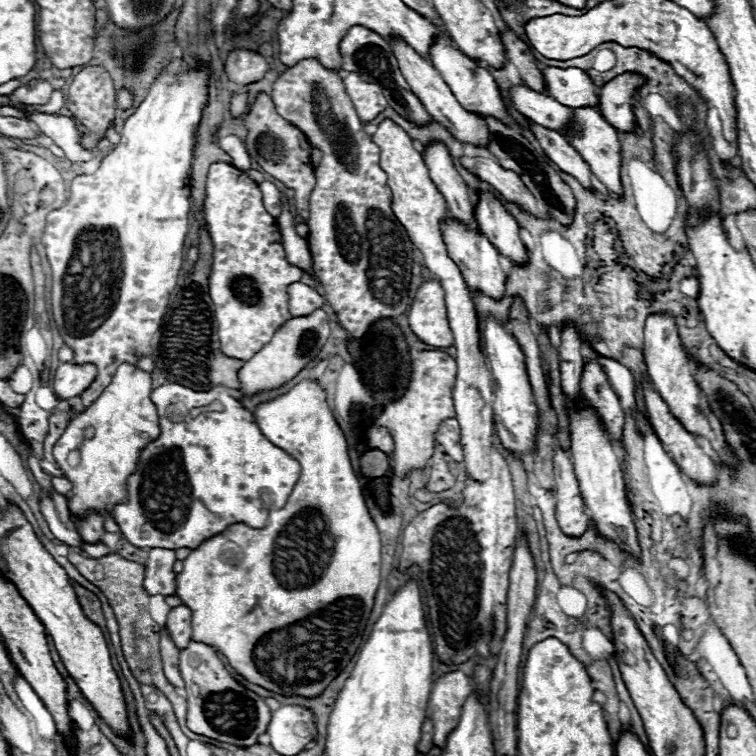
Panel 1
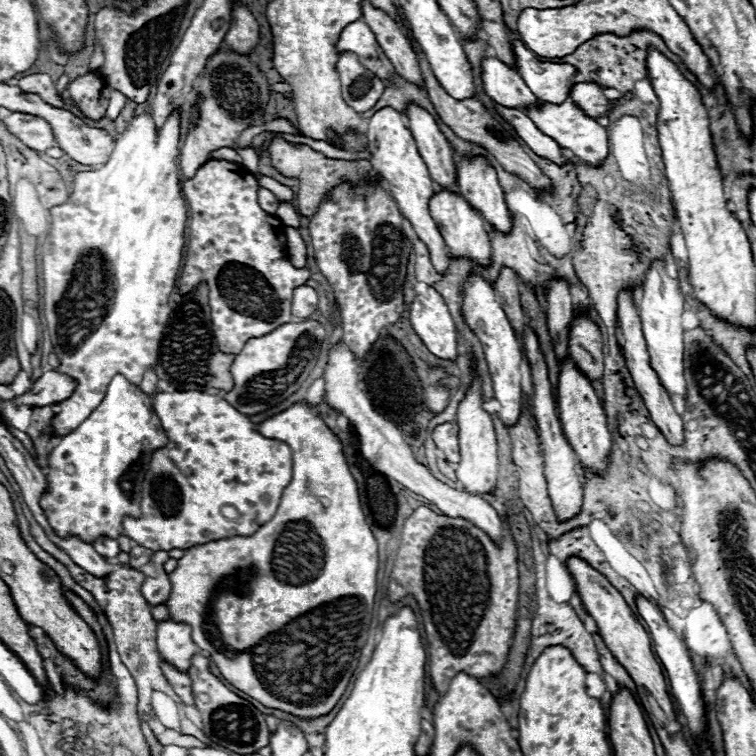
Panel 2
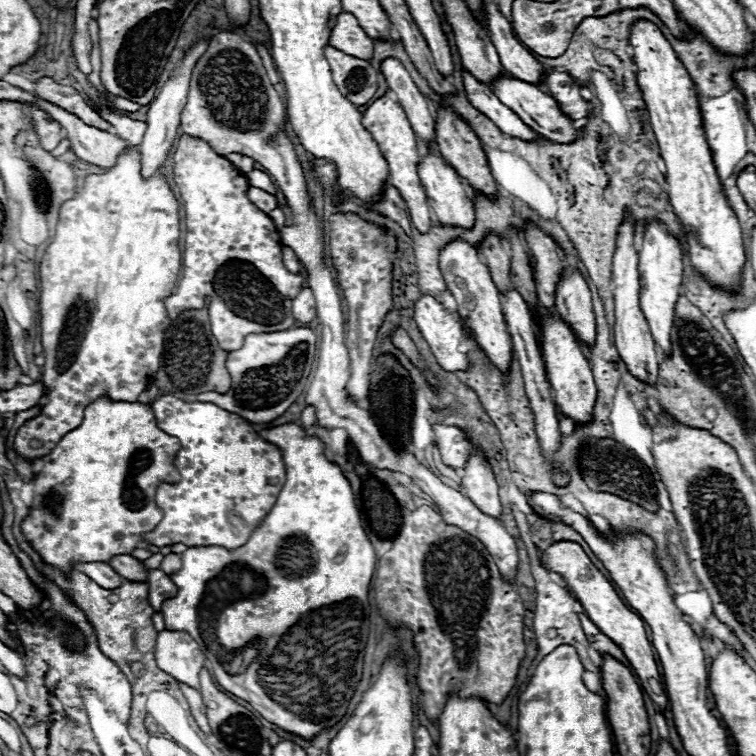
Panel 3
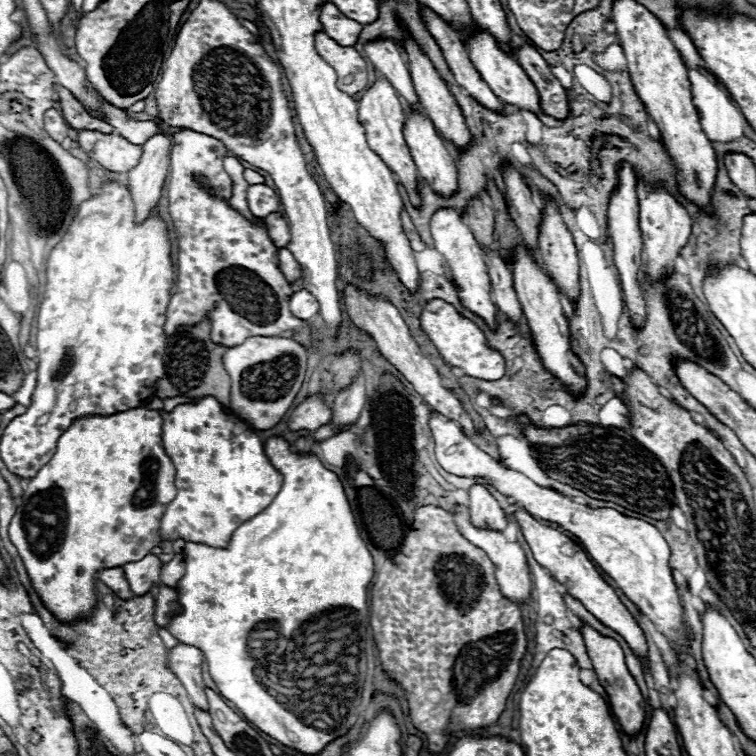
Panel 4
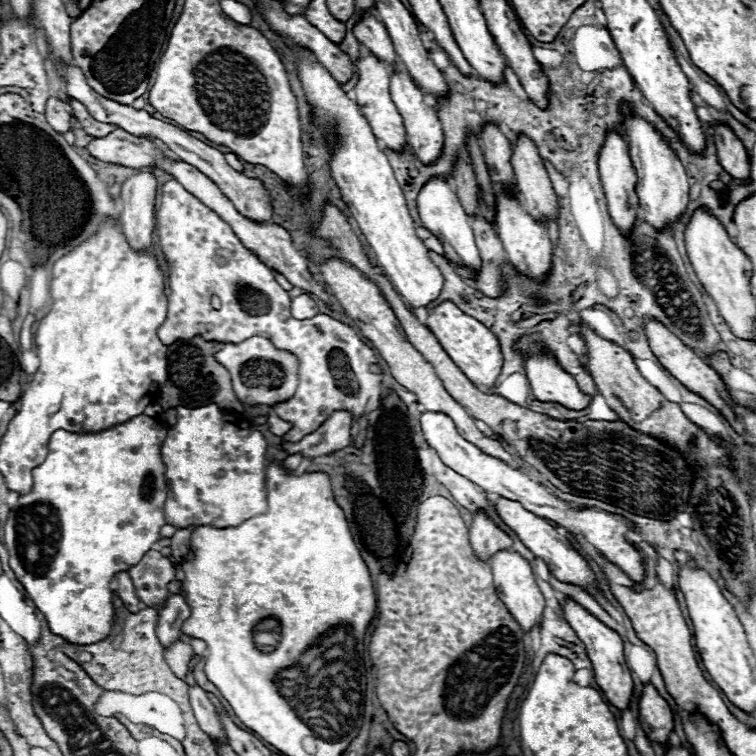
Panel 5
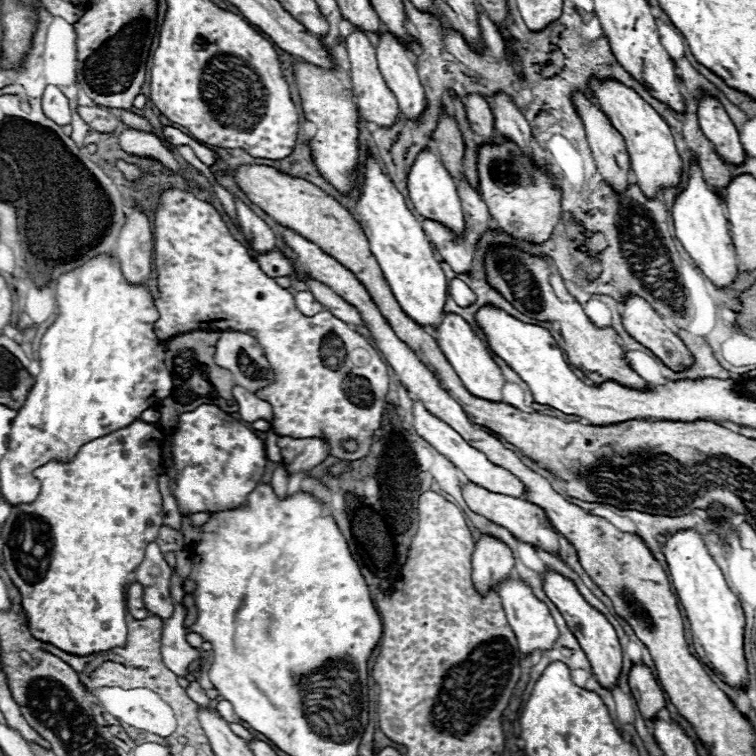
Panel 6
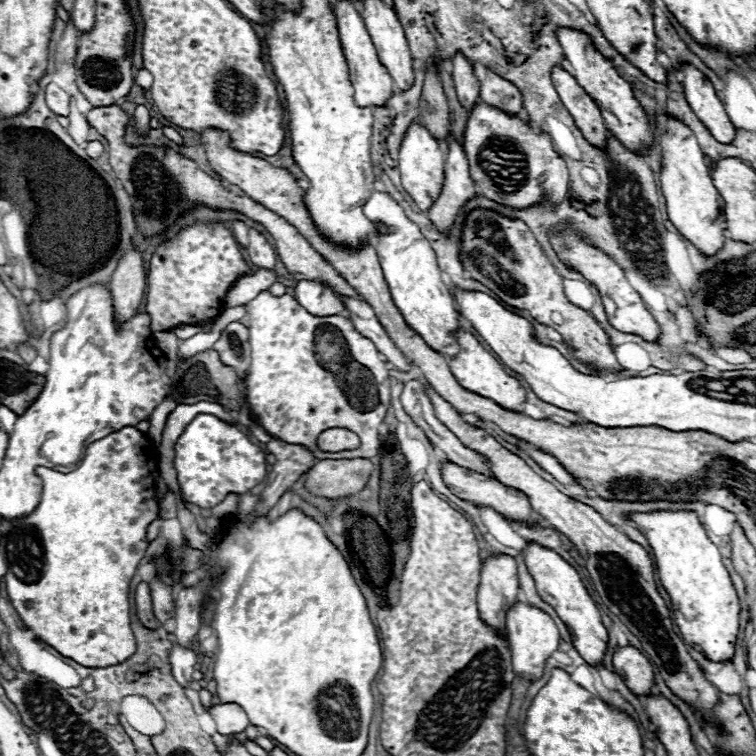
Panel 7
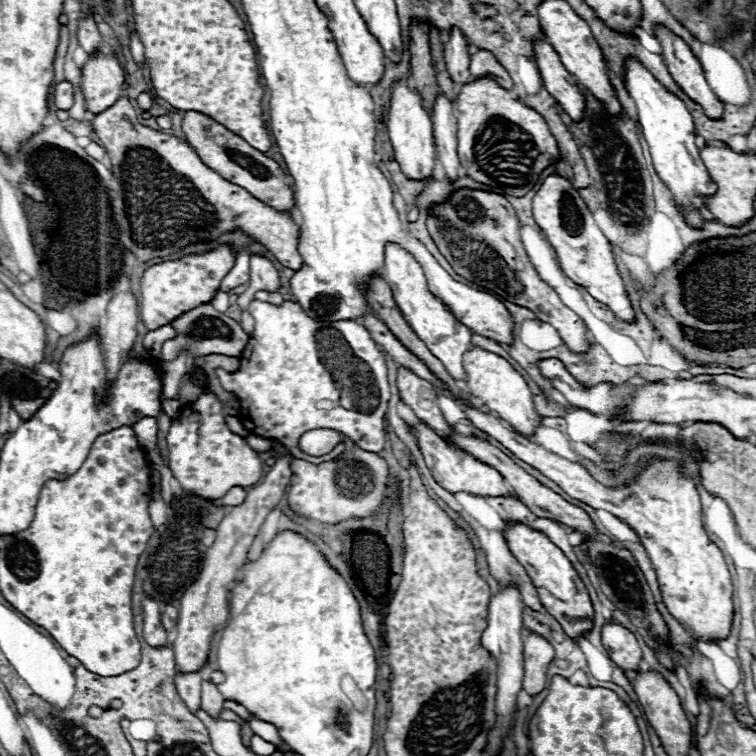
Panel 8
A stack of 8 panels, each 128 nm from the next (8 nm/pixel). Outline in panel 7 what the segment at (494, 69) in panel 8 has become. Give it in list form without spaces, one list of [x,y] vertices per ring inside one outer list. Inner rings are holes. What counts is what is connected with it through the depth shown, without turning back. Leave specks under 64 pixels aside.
[[[488,68],[484,70],[484,80],[480,82],[480,96],[484,102],[502,108],[508,114],[518,114],[522,108],[520,90],[512,82],[498,78],[498,74]]]

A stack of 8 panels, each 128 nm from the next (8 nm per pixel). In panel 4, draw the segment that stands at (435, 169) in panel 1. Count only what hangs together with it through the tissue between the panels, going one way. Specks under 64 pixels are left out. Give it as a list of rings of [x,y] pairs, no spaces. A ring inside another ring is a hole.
[[[378,38],[364,44],[364,52],[372,66],[396,88],[396,92],[412,106],[420,108],[418,96],[414,92],[414,84],[410,80],[408,66],[402,58],[402,50],[390,42],[388,38]]]

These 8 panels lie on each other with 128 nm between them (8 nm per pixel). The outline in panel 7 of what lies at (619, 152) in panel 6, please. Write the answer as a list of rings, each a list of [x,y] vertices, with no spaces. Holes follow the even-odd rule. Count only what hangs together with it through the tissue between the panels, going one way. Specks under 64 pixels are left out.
[[[554,66],[550,78],[562,104],[574,118],[576,126],[582,130],[584,138],[596,146],[604,146],[606,126],[596,102],[582,90],[582,86],[578,86],[572,74],[566,72],[562,66]]]

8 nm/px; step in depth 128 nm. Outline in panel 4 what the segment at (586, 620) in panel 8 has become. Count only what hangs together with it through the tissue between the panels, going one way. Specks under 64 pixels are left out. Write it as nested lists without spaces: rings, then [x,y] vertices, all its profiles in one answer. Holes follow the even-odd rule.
[[[582,622],[582,638],[586,638],[586,650],[590,654],[590,660],[594,664],[594,672],[600,680],[600,684],[604,686],[606,694],[608,694],[608,702],[610,702],[610,710],[614,714],[614,718],[618,720],[620,728],[626,732],[626,734],[636,734],[642,724],[644,724],[644,716],[646,716],[646,710],[644,710],[644,698],[640,694],[640,688],[638,684],[634,682],[632,674],[628,672],[626,668],[626,662],[624,662],[624,652],[620,648],[620,644],[614,640],[614,638],[608,638],[608,636],[602,636],[598,630],[594,630],[592,626],[588,626],[586,622]]]

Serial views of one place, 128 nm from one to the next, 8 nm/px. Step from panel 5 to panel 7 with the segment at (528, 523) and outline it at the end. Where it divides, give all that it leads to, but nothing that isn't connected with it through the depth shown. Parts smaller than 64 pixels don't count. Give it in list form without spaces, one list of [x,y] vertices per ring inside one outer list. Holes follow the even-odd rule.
[[[442,462],[440,474],[442,474],[444,484],[448,486],[448,490],[450,490],[454,496],[458,496],[458,498],[462,498],[462,500],[466,500],[466,502],[490,506],[490,508],[494,508],[496,512],[500,512],[502,516],[508,516],[508,518],[514,518],[514,520],[534,522],[532,512],[530,512],[528,498],[526,498],[526,494],[522,494],[520,490],[508,488],[508,486],[504,486],[500,480],[496,480],[496,478],[478,474],[478,472],[474,472],[474,470],[466,470],[466,468],[462,468],[462,466],[454,464],[454,462]]]

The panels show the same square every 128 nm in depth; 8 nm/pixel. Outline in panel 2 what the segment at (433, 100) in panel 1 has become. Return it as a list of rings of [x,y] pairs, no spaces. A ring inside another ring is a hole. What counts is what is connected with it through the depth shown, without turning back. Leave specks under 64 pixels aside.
[[[360,2],[360,6],[362,6],[362,20],[370,26],[370,30],[378,38],[378,44],[382,46],[384,54],[390,58],[394,68],[410,82],[424,86],[416,54],[404,30],[384,10],[374,8],[370,2]]]

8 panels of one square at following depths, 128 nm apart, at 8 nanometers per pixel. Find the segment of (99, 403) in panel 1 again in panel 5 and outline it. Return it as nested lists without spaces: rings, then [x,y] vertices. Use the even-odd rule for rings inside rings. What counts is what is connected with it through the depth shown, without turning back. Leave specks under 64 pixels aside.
[[[136,416],[124,424],[118,424],[114,428],[96,432],[96,434],[74,434],[74,432],[66,432],[66,430],[56,430],[50,438],[50,452],[46,456],[46,460],[32,470],[34,476],[34,488],[30,494],[20,496],[18,506],[14,510],[10,510],[10,516],[4,524],[4,538],[6,538],[6,550],[10,556],[10,568],[16,574],[16,578],[20,580],[20,584],[24,586],[28,598],[34,602],[34,606],[38,608],[38,612],[46,618],[48,628],[52,634],[58,634],[62,638],[66,638],[66,642],[70,644],[78,644],[84,646],[86,642],[100,642],[102,638],[106,638],[110,634],[110,626],[114,624],[114,602],[112,602],[112,578],[118,572],[126,572],[130,566],[138,564],[142,560],[142,556],[152,548],[152,544],[156,544],[160,540],[160,528],[166,524],[164,518],[164,502],[166,502],[166,478],[164,478],[164,462],[160,456],[160,446],[166,438],[166,428],[162,428],[154,418],[150,416]]]

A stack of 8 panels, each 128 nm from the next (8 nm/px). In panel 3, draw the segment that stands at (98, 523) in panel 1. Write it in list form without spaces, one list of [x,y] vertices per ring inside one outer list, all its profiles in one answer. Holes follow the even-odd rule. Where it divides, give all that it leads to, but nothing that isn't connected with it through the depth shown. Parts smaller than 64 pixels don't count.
[[[114,556],[108,564],[114,566],[114,570],[118,570],[118,574],[130,582],[148,582],[146,566],[134,556]]]

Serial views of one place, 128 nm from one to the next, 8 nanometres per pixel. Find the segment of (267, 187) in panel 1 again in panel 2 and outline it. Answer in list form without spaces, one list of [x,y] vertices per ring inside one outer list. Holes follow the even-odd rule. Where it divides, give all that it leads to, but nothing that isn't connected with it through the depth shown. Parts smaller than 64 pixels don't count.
[[[258,188],[258,204],[262,206],[262,210],[266,210],[268,214],[276,214],[276,208],[278,208],[278,198],[266,190],[266,188]]]

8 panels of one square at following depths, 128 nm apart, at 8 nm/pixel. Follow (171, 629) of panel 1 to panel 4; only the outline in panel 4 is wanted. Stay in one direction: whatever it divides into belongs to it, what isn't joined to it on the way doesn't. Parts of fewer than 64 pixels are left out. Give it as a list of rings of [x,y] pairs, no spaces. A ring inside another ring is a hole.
[[[180,644],[174,650],[168,652],[168,662],[172,672],[180,678],[180,682],[184,684],[192,704],[198,710],[208,712],[208,698],[204,694],[204,682],[202,682],[202,650],[198,650],[196,646],[188,646],[188,644]]]

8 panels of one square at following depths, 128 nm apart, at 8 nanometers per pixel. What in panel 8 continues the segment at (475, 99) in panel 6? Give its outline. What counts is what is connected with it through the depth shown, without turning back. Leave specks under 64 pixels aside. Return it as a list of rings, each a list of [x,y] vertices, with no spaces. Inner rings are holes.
[[[454,26],[448,32],[448,40],[444,42],[444,60],[448,66],[448,72],[456,84],[464,84],[470,80],[470,54],[468,54],[468,42],[462,36],[462,32]]]

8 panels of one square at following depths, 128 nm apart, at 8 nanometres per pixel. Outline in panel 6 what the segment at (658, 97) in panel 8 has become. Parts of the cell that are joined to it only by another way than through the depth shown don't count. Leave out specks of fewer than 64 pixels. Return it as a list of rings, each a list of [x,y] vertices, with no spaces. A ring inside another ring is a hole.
[[[698,162],[688,166],[688,180],[682,190],[674,196],[672,204],[672,222],[676,230],[676,238],[682,242],[686,252],[692,256],[694,264],[718,286],[730,284],[738,272],[736,248],[728,234],[728,220],[724,216],[724,202],[710,190],[704,182],[702,170]]]

